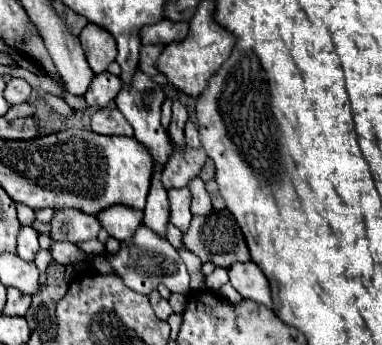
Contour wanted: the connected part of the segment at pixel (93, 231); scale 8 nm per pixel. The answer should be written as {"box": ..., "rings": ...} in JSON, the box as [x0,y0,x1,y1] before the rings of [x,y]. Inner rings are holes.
{"box":[49,208,101,242],"rings":[[[67,208],[67,210],[55,210],[53,220],[49,222],[51,232],[49,238],[53,242],[83,242],[97,238],[101,224],[95,216],[83,214],[81,210]]]}

